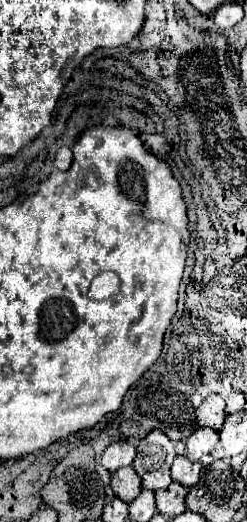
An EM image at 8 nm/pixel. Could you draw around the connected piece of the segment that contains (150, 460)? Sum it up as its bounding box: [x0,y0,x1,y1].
[134,431,176,491]

